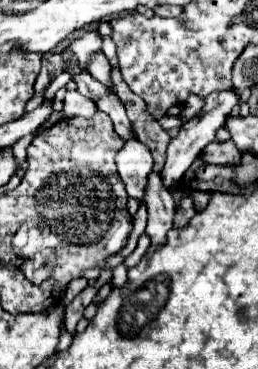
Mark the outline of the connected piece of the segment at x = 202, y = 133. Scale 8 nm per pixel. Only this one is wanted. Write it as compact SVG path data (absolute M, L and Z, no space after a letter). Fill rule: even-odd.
M226 90L226 92L214 92L210 96L206 96L206 104L202 108L202 112L198 116L194 116L192 120L188 120L182 128L180 128L180 134L176 138L170 140L168 144L168 150L166 150L166 164L160 172L160 178L162 178L162 186L166 190L170 190L170 186L174 186L174 182L178 182L184 172L190 168L190 164L196 160L196 156L206 148L206 144L214 142L216 138L216 130L224 124L226 116L230 114L230 110L238 104L238 94L234 90Z

